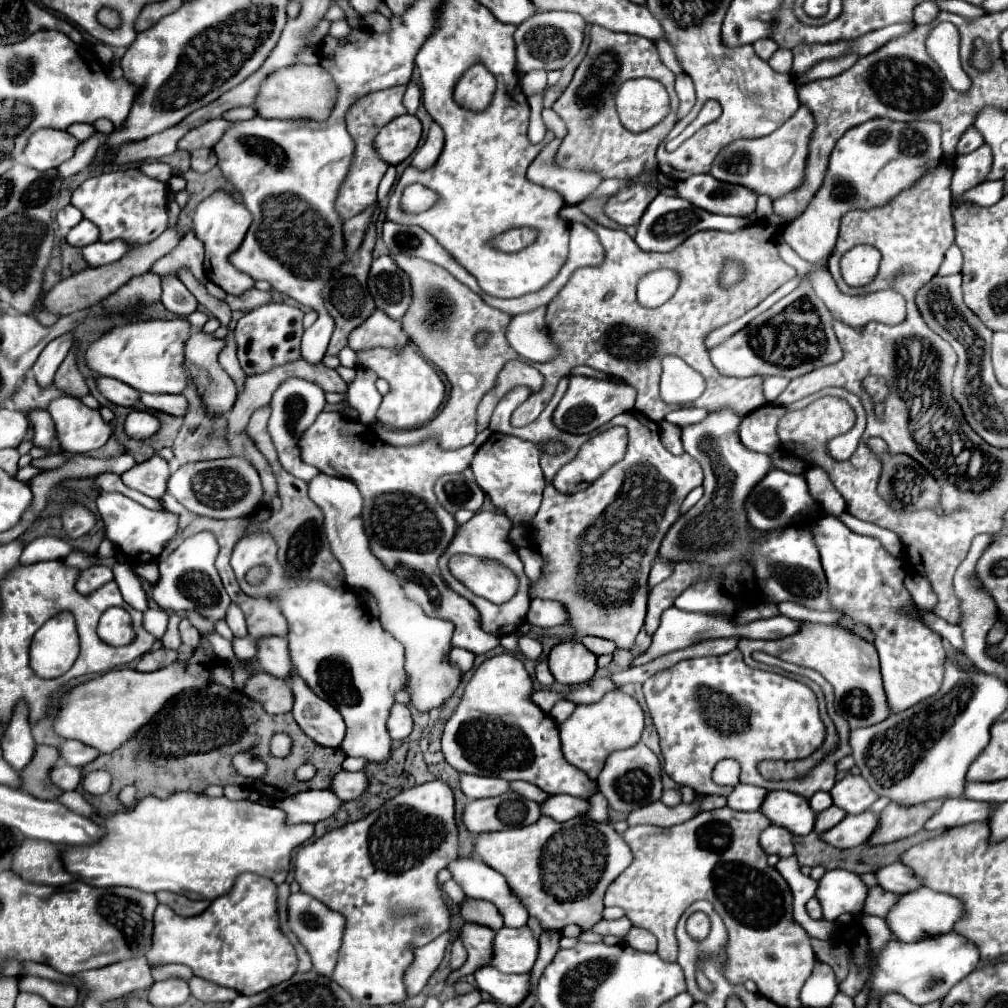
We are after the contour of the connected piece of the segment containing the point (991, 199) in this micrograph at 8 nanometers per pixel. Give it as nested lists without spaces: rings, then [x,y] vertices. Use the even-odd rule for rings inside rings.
[[[999,179],[999,181],[985,181],[985,183],[981,183],[979,187],[967,191],[967,193],[959,199],[957,205],[967,203],[967,201],[969,201],[969,203],[977,203],[977,205],[981,205],[981,207],[995,205],[995,203],[1003,197],[1003,187],[1005,187],[1003,179]]]

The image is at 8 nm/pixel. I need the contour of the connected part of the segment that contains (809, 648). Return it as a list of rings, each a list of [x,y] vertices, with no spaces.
[[[803,621],[795,635],[777,639],[777,641],[751,641],[739,639],[739,651],[749,657],[753,651],[765,651],[783,661],[809,667],[819,671],[835,689],[835,709],[847,719],[851,729],[869,727],[889,717],[889,707],[883,691],[883,681],[879,673],[879,657],[871,641],[861,639],[853,631],[845,629],[839,623],[811,623]]]

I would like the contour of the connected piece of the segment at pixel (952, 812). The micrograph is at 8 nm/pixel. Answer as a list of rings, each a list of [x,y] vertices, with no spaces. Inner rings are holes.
[[[947,799],[941,809],[925,823],[927,831],[951,829],[957,825],[967,825],[973,821],[987,821],[991,813],[991,803],[969,801],[969,799]]]

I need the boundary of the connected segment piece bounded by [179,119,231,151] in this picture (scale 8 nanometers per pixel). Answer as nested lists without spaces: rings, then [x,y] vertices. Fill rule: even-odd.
[[[225,119],[209,121],[203,127],[191,129],[189,135],[185,135],[179,141],[179,147],[187,149],[187,151],[195,151],[195,149],[201,149],[201,147],[215,147],[215,143],[223,137],[223,131],[227,131],[227,127],[231,127],[231,123],[225,121]]]

